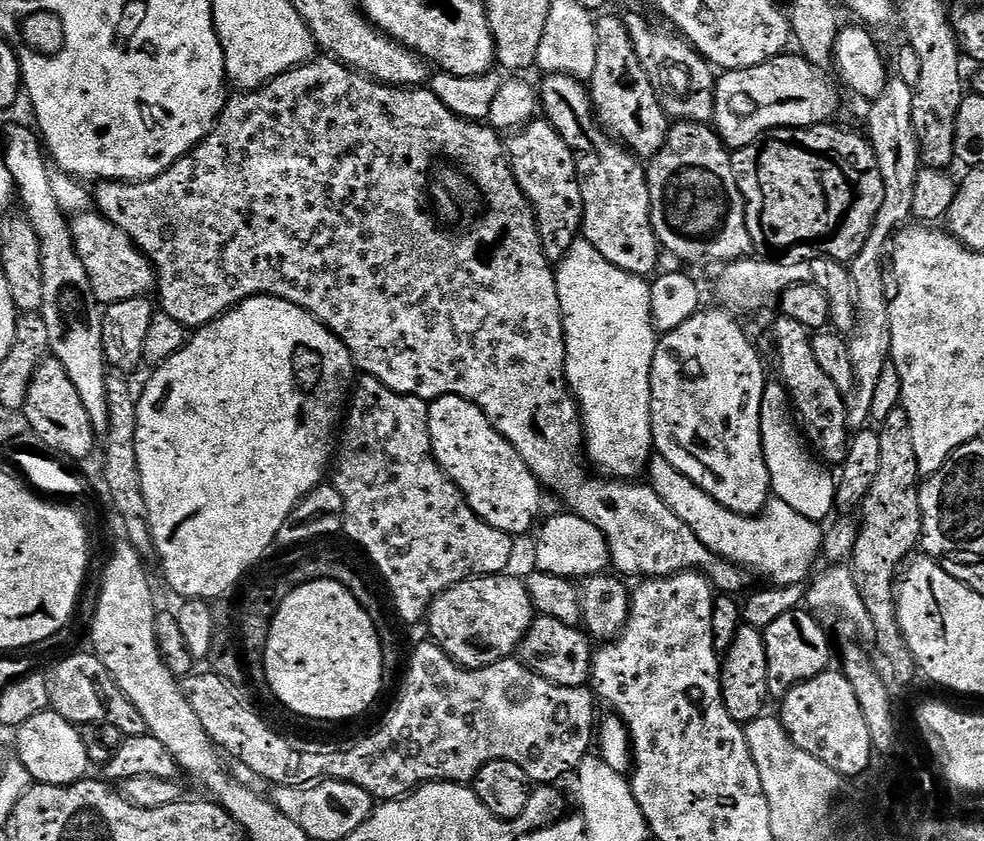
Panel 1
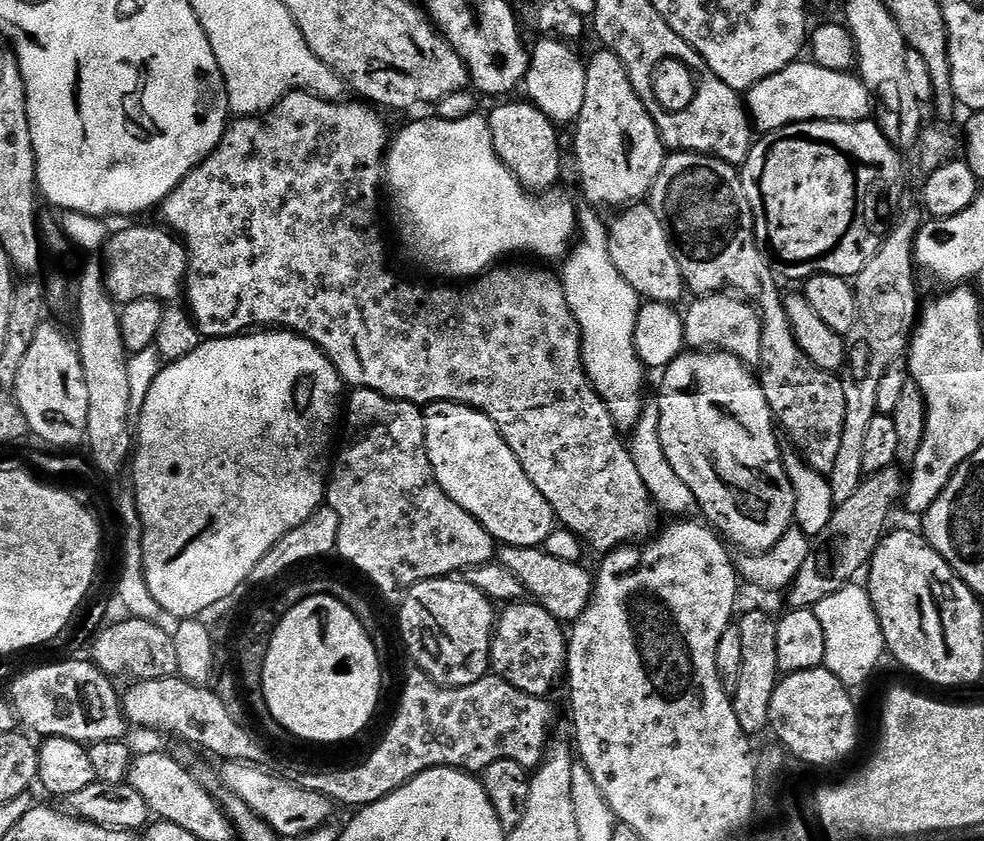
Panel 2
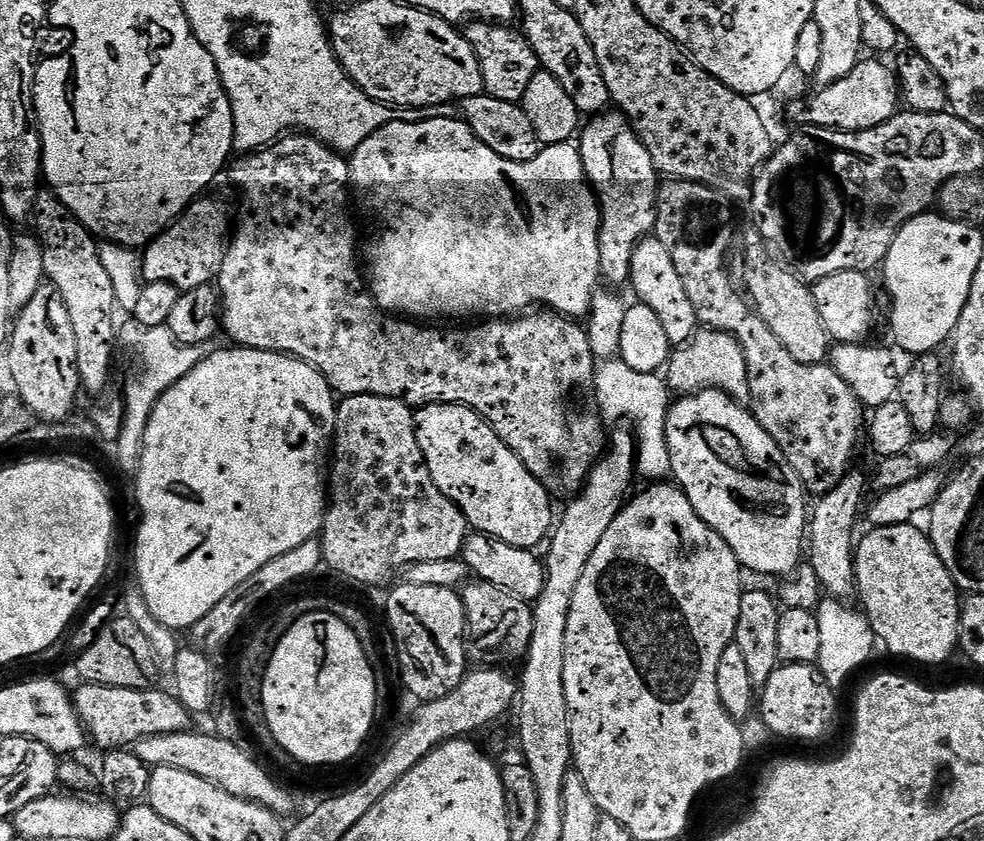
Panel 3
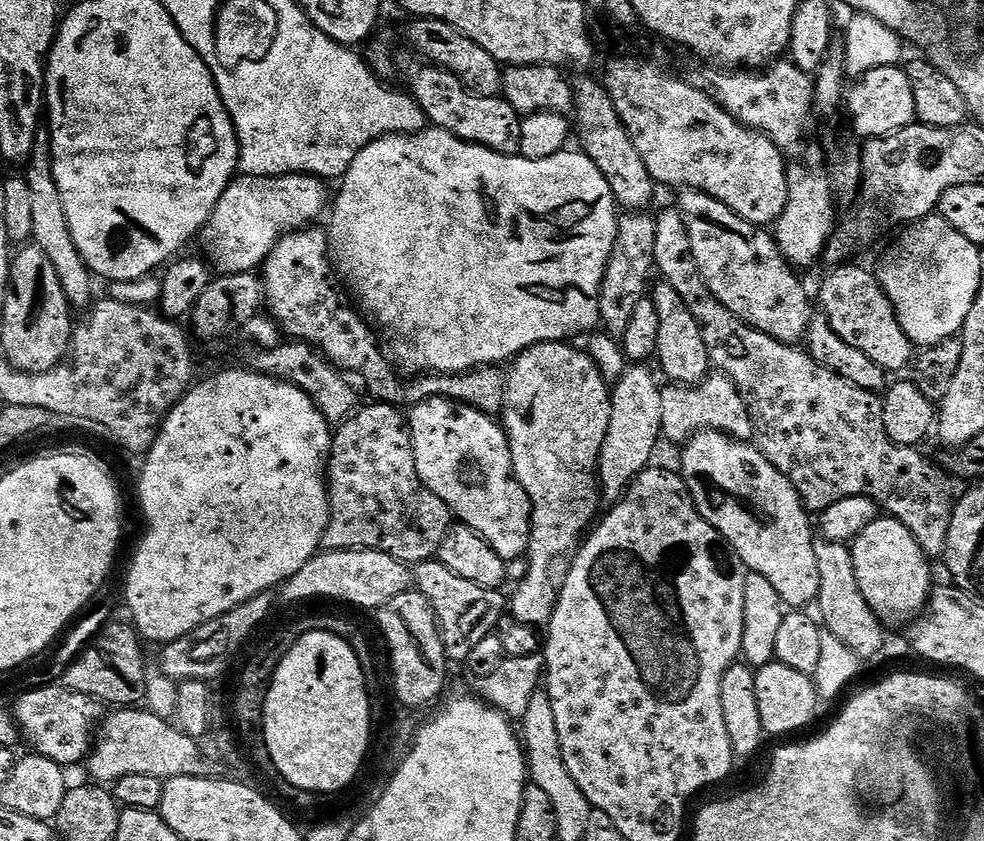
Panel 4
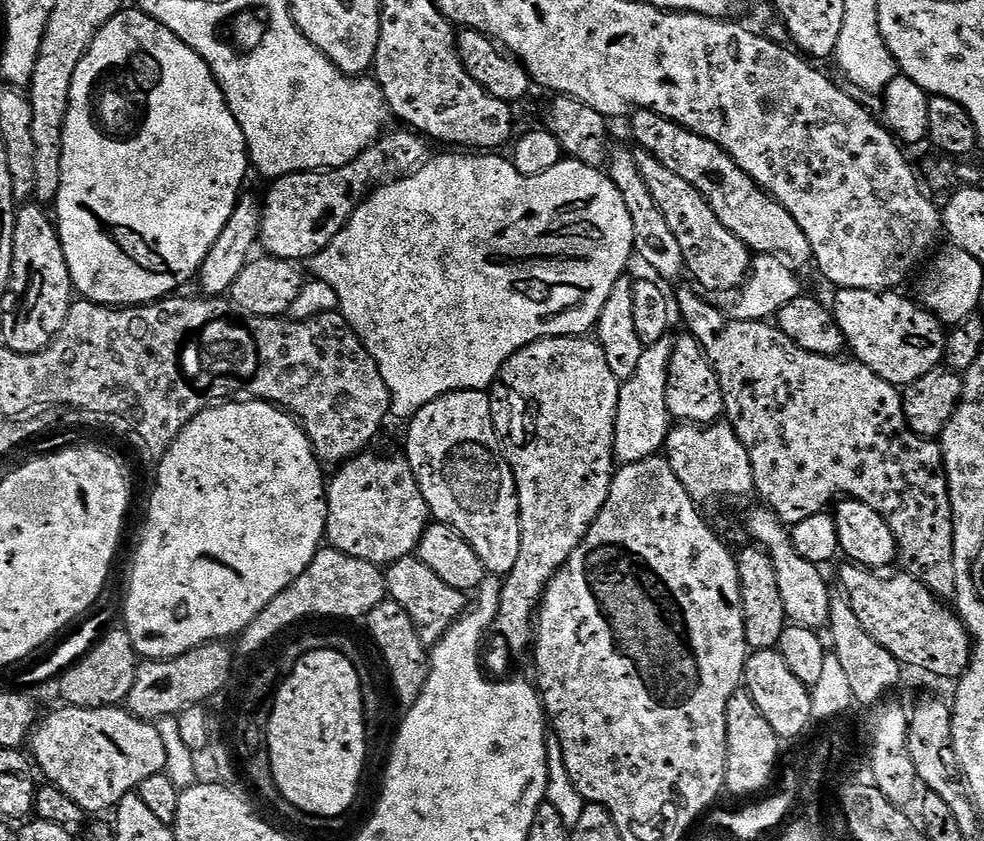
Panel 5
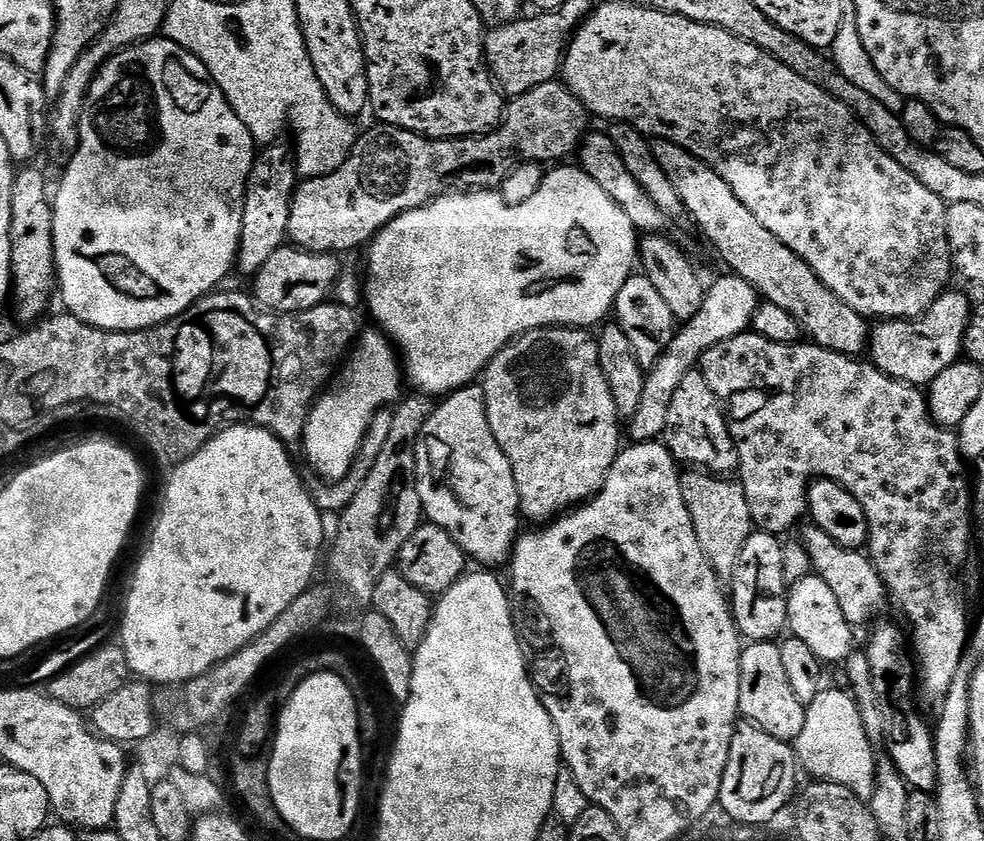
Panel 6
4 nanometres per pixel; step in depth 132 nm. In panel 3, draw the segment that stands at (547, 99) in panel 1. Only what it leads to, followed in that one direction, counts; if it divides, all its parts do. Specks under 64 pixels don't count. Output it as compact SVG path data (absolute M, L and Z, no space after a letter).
M655 234L647 236L634 252L632 259L632 279L630 288L636 291L635 299L639 303L650 306L654 314L666 329L666 338L674 346L692 343L698 331L698 321L694 302L690 302L690 294L686 294L686 286L682 282L682 274L678 274L678 266L674 266L674 258L670 258L670 250L662 246Z

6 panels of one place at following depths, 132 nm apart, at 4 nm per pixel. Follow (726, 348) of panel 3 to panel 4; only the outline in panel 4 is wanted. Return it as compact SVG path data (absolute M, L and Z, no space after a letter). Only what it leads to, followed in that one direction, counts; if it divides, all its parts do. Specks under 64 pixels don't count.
M709 374L701 384L665 383L660 389L662 394L662 426L663 439L673 440L677 446L692 439L698 432L724 432L736 440L751 441L752 419L748 413L746 402L738 390L738 386L723 374Z

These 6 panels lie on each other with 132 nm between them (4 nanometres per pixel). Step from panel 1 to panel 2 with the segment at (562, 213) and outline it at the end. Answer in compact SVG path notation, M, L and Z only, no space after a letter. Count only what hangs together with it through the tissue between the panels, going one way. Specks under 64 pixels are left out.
M500 102L496 109L493 110L492 113L486 116L488 121L488 129L490 130L490 134L492 135L492 145L494 146L494 150L496 151L496 158L499 163L505 164L511 172L514 174L514 178L519 182L520 185L524 187L529 193L532 194L548 194L548 193L540 193L540 192L548 192L552 187L555 186L556 183L560 180L560 136L558 133L557 125L553 124L552 120L549 119L548 116L542 114L540 110L536 108L536 105L531 102L523 102L524 104L504 104L508 102Z

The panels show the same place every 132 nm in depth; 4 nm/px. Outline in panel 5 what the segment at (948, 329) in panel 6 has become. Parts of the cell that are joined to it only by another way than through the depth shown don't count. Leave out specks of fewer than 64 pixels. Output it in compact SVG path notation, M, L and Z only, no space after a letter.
M842 288L835 294L834 311L842 326L844 343L851 355L861 360L886 382L907 386L918 382L922 374L941 367L944 360L945 325L923 304L903 296L900 290L860 290Z

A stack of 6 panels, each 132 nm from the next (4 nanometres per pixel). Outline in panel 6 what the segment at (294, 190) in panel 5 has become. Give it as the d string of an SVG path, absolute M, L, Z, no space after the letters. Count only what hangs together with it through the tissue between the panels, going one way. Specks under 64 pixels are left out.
M559 79L547 80L523 92L521 96L507 101L504 115L499 125L491 132L479 136L449 136L447 138L433 138L424 136L420 132L411 132L393 124L377 123L376 128L369 132L360 132L356 138L356 145L350 154L333 172L324 176L309 176L301 179L296 185L296 192L292 195L288 234L293 245L314 252L331 252L344 254L347 248L367 245L372 237L395 216L427 204L433 196L445 187L451 176L460 176L463 172L492 172L500 168L516 152L516 147L523 140L532 136L532 152L537 161L560 162L563 156L568 156L579 149L582 139L589 131L590 113L584 107L579 97L572 92L567 84Z

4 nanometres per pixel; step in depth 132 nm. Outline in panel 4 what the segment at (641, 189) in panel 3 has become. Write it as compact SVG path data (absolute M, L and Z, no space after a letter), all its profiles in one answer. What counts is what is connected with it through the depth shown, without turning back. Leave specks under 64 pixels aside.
M636 210L619 217L618 231L614 246L610 250L608 265L604 271L604 281L600 287L600 324L608 335L623 338L626 326L638 302L646 299L650 292L648 279L654 276L654 234L656 222L647 211Z

